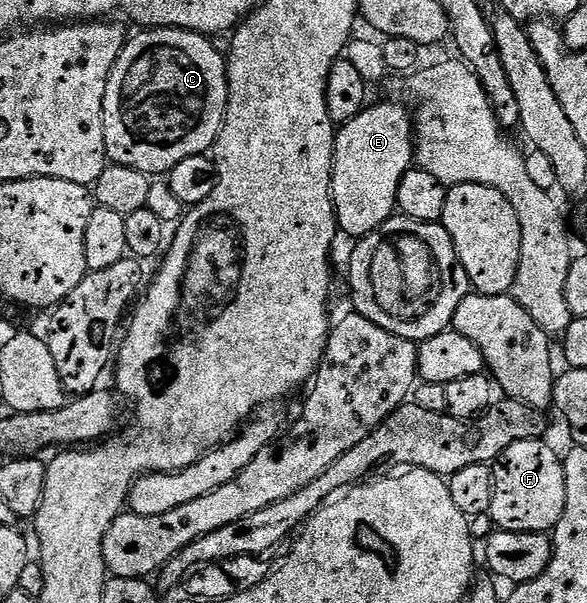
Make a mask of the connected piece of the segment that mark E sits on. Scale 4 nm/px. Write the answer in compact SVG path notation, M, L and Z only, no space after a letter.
M375 104L363 109L357 118L342 125L335 133L335 157L331 175L331 201L335 204L335 222L340 233L354 238L368 236L396 215L395 199L401 178L413 167L415 159L415 129L413 116L403 104Z

